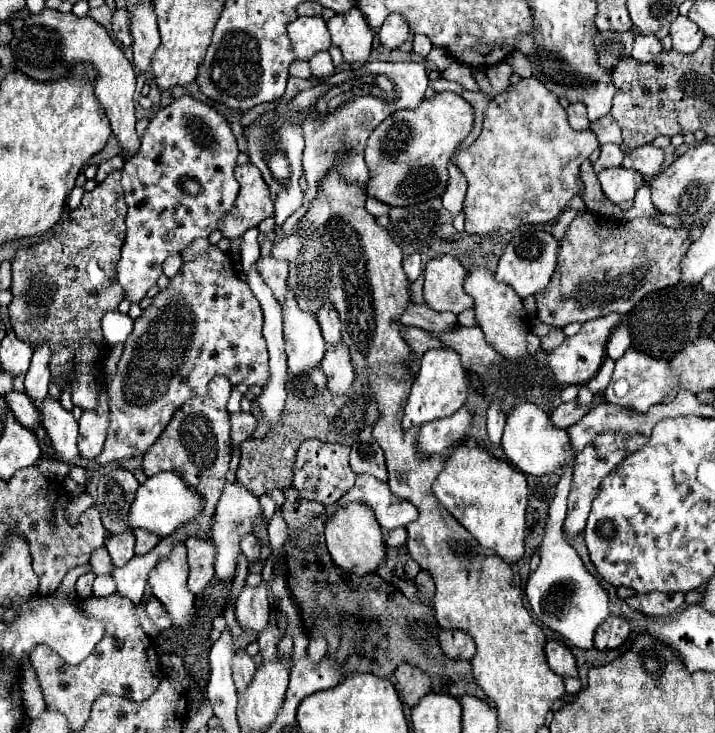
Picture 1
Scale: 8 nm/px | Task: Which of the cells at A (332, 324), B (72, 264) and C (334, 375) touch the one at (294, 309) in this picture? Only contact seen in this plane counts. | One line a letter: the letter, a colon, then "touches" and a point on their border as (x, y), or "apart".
A: touches (320, 328)
B: apart
C: touches (323, 355)

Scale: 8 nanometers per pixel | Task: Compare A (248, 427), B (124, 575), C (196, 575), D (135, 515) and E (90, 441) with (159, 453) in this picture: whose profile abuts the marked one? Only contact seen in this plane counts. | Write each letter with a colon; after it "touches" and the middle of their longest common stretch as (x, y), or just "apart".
A: touches (229, 432)
B: touches (185, 531)
C: touches (198, 537)
D: touches (187, 486)
E: apart

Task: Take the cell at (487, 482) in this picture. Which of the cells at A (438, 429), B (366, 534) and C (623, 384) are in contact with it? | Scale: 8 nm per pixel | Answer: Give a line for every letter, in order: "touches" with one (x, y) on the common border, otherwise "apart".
A: touches (453, 447)
B: apart
C: apart

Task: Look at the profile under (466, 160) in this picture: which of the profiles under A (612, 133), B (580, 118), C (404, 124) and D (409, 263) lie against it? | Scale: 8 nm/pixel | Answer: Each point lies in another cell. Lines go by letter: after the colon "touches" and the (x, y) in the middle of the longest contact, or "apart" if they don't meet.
A: touches (595, 136)
B: touches (570, 124)
C: touches (453, 153)
D: apart

